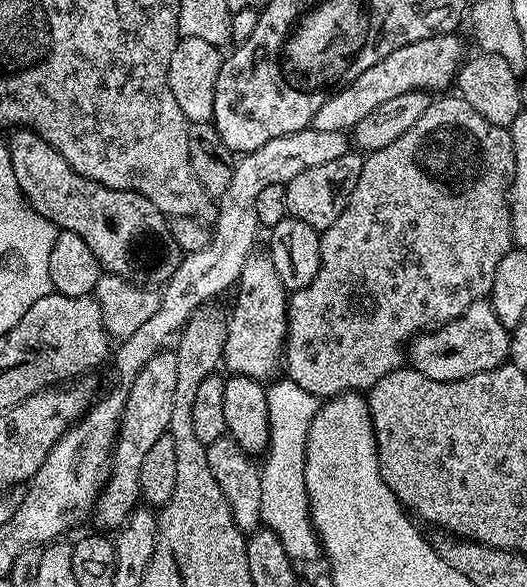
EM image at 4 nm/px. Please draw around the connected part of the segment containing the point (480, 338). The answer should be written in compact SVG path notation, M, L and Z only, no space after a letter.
M491 300L475 301L454 319L444 325L416 334L406 349L411 368L432 380L454 381L488 372L509 360L510 330L502 327L498 315L494 315Z

